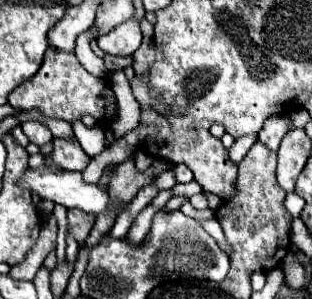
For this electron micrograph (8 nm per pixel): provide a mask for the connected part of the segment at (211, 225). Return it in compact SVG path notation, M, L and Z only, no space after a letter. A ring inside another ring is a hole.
M211 217L211 219L199 219L197 221L199 225L203 225L203 229L219 243L219 247L229 255L229 247L225 245L225 239L223 239L223 231L221 231L221 225L217 223L217 219L215 217Z

